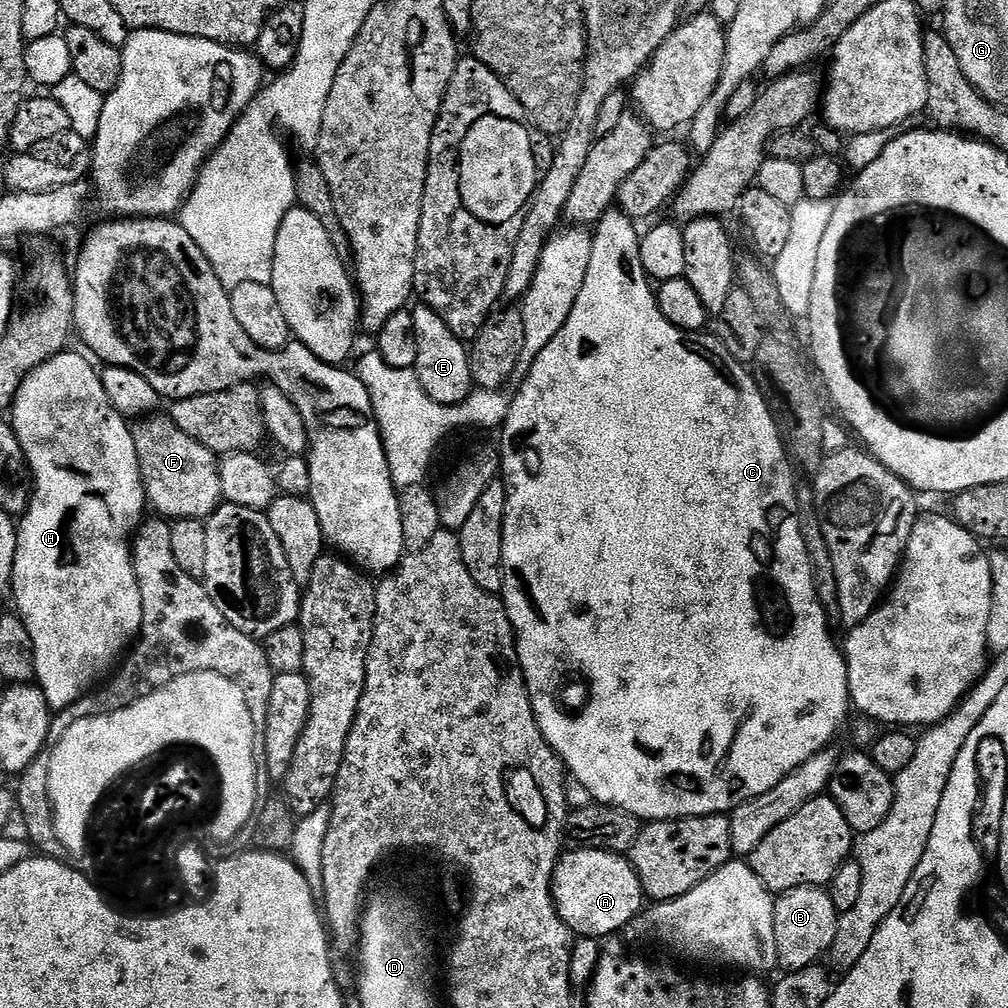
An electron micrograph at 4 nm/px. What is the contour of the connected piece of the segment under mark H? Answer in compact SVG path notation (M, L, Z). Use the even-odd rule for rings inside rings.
M65 350L59 352L57 356L50 358L42 366L38 366L33 370L26 378L26 382L22 382L22 386L16 395L16 403L10 409L10 415L12 415L10 423L16 432L16 437L22 446L22 450L26 454L28 471L32 473L34 481L32 500L29 502L28 509L25 510L24 515L19 517L18 520L10 596L16 599L17 609L15 608L15 611L26 626L26 630L30 630L30 638L34 638L34 658L36 659L35 683L42 690L42 694L46 694L46 702L49 708L53 710L70 706L76 700L79 700L81 696L85 695L97 683L95 680L112 663L115 665L125 655L129 645L139 637L140 627L144 621L142 594L138 586L136 571L132 565L132 542L137 528L140 527L146 516L146 513L144 513L144 508L146 509L144 479L140 473L138 450L134 450L134 438L132 437L132 428L129 421L121 416L120 411L110 402L98 368L96 372L95 366L97 367L97 365L87 355L84 355L85 357L79 356L78 353L72 351Z

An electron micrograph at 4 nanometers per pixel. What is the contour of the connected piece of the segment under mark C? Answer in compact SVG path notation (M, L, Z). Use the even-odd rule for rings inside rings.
M609 210L604 217L596 221L592 232L592 249L590 250L590 266L586 268L586 278L582 282L582 290L578 290L578 298L574 302L574 310L570 310L570 318L566 318L566 326L550 338L550 346L534 358L530 370L523 377L520 389L512 396L510 414L502 425L499 433L500 467L502 479L508 487L508 501L506 502L506 518L502 530L502 558L504 559L504 590L502 599L512 628L516 631L516 649L520 665L524 671L524 681L530 694L532 709L536 715L538 726L546 738L546 742L564 761L565 769L571 779L582 782L586 790L590 790L593 801L597 804L606 804L609 808L621 808L634 814L642 822L654 820L685 820L688 816L719 816L730 814L747 800L758 798L774 786L782 782L798 766L802 766L819 752L825 751L828 744L840 732L840 727L848 720L850 712L850 697L848 694L848 667L844 661L843 651L832 641L828 633L830 621L820 605L816 593L816 583L812 573L810 554L806 550L806 542L802 538L800 529L800 503L796 501L798 483L792 477L793 465L790 463L789 453L786 451L786 440L780 437L780 428L756 385L756 380L747 372L741 361L733 358L727 347L715 344L712 340L693 338L683 332L664 317L660 303L656 301L653 281L642 264L640 253L641 233L638 231L637 221L631 220L623 210Z

